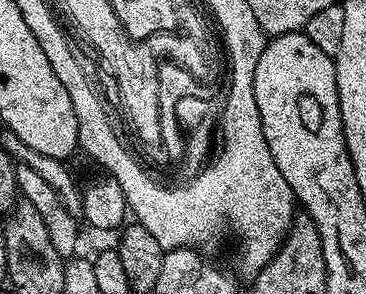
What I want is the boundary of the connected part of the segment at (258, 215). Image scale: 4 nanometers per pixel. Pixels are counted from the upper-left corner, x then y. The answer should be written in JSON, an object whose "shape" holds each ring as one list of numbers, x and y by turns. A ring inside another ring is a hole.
{"shape":[[52,19,42,20,32,33,34,38,40,40,42,54,46,54,54,74,58,74,58,82,66,86,66,94,70,94,70,102,74,102,74,114,78,118,78,134,80,135,79,147,85,148,104,167,103,171,116,180,118,186,122,186,122,194,126,194,128,210,134,217,135,223,150,230,152,237,165,250,185,246,204,246,200,244,210,243,223,230,224,223,228,223,240,239,241,270,248,275,248,278,255,277,257,272,262,271,270,262,272,255,284,243,284,237,287,236,288,229,292,226,292,218,298,208,286,178,282,178,282,170,274,166,274,158,270,154,270,146,266,146,266,138,256,136,256,172,207,172,204,167,201,167,197,171,197,176,189,184,180,184,177,188,163,188,156,178,136,168,136,164,132,164,132,160,124,156,124,148,120,148,116,140,113,140,113,133,109,131,108,124,105,124,100,104,96,102,95,95,89,92,89,86,82,79,81,72,77,71,76,63,73,63,72,56,69,55,68,48,65,48,64,40,60,37,60,31,56,29,55,24,52,24]]}

